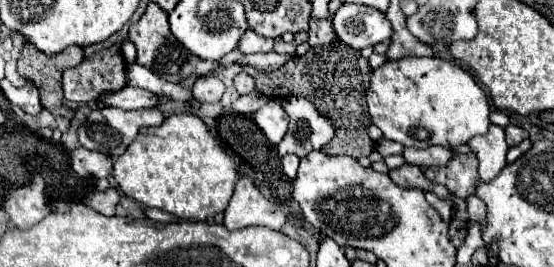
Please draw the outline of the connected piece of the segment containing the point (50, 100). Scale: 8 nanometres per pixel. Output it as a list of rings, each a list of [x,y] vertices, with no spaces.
[[[24,45],[18,57],[18,75],[36,85],[44,109],[70,119],[72,111],[62,103],[62,71],[78,65],[82,59],[82,47],[76,45],[56,53],[56,57],[46,57],[32,45]]]

